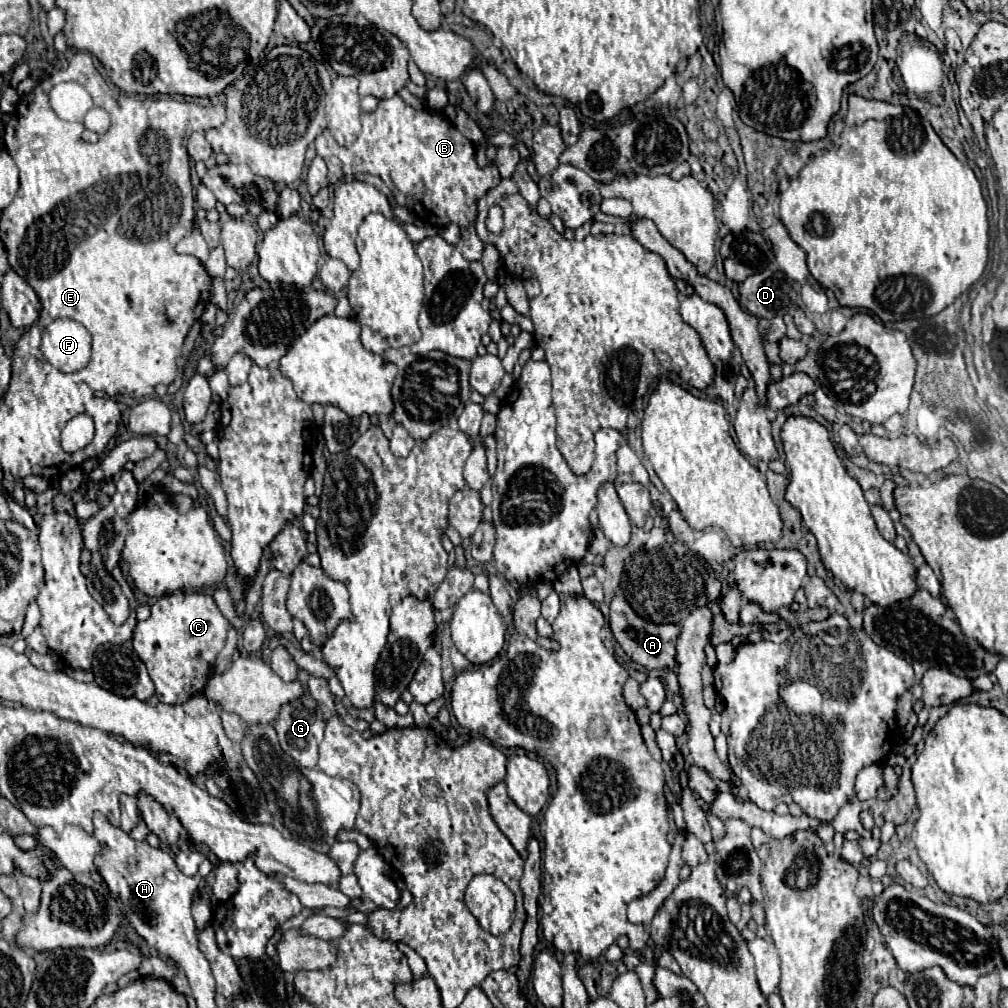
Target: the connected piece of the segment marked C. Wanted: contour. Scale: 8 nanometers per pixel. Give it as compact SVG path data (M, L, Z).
M176 592L170 596L162 596L150 606L150 610L150 618L138 622L134 628L134 638L132 638L134 650L140 654L142 662L148 668L148 674L156 686L158 700L164 704L184 704L194 694L198 696L204 692L208 676L212 676L216 656L220 654L220 650L226 644L226 632L228 632L230 624L218 610L212 596L204 594L204 592L190 592L190 594Z

